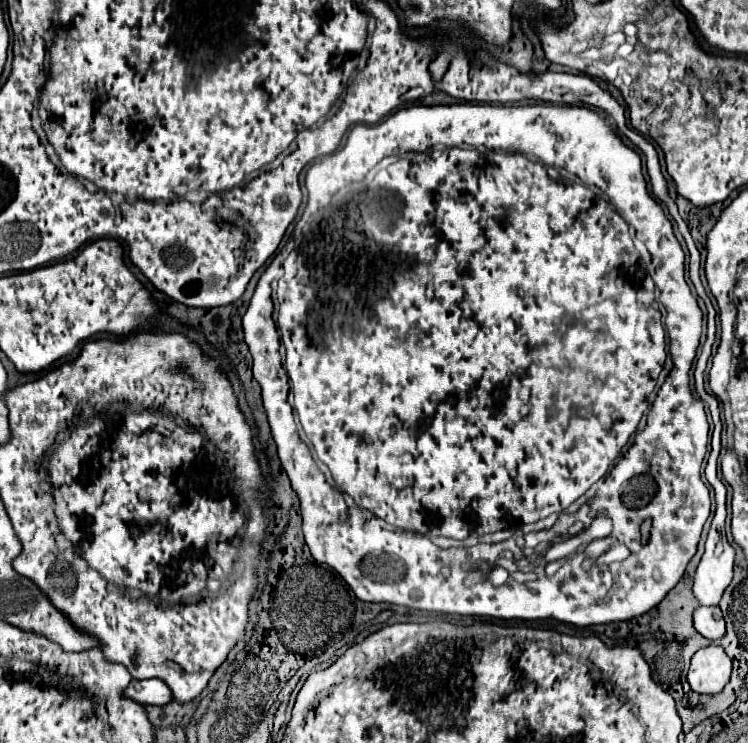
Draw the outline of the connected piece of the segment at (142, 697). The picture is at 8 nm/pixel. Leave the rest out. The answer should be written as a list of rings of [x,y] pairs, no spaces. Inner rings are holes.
[[[132,679],[130,687],[124,689],[124,697],[140,705],[166,705],[172,701],[170,689],[160,679]]]

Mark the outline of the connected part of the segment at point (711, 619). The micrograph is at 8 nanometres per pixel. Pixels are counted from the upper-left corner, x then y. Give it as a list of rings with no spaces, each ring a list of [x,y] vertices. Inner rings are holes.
[[[698,607],[694,611],[694,627],[700,635],[710,641],[716,641],[724,635],[724,617],[722,611],[714,607]]]

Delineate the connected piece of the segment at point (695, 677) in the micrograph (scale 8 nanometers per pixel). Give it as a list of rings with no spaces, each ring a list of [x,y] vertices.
[[[710,643],[708,647],[702,647],[692,655],[688,683],[696,693],[714,695],[720,693],[728,683],[730,671],[732,671],[730,657],[718,643]]]

